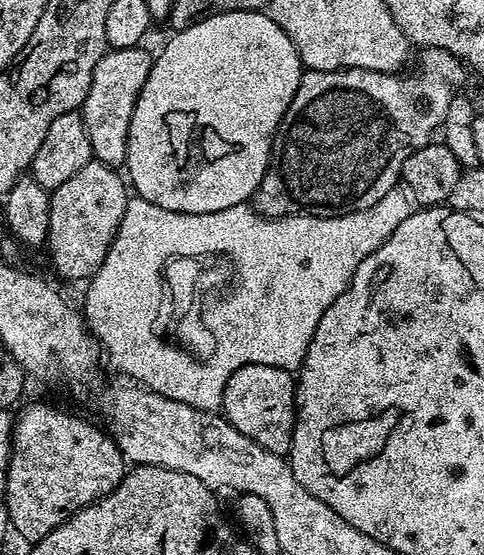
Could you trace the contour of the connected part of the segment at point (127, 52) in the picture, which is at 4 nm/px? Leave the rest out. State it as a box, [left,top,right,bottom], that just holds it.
[78,46,154,168]

